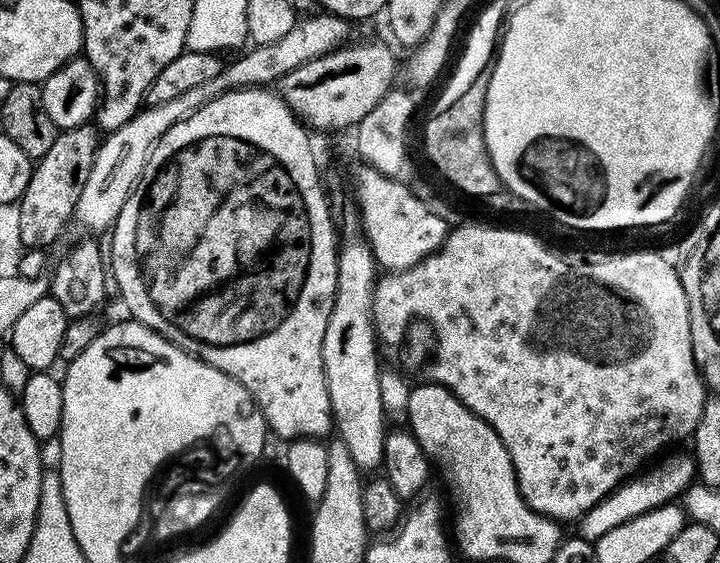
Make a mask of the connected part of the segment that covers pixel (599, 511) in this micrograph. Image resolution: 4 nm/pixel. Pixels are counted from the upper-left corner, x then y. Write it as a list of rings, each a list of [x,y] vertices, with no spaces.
[[[691,455],[666,456],[656,462],[661,462],[661,464],[653,463],[647,470],[641,471],[630,480],[623,481],[620,487],[615,488],[605,500],[598,502],[598,506],[594,506],[585,516],[580,517],[578,521],[579,539],[594,542],[602,538],[602,534],[614,530],[614,526],[622,526],[622,522],[630,522],[630,518],[638,514],[646,514],[646,510],[654,510],[661,508],[664,504],[671,504],[686,492],[689,484],[693,483],[697,475],[695,459]]]

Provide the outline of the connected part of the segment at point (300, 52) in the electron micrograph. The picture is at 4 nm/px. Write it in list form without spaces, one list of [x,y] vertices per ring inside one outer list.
[[[319,15],[308,16],[305,20],[304,17],[297,19],[296,25],[284,37],[278,38],[278,42],[249,47],[250,50],[245,56],[238,57],[233,64],[225,63],[222,71],[214,78],[210,78],[210,82],[202,82],[202,86],[194,86],[194,90],[186,90],[186,94],[178,94],[178,98],[170,98],[170,102],[158,102],[141,107],[136,116],[130,118],[130,122],[126,122],[126,126],[120,126],[118,130],[107,133],[99,141],[90,176],[86,179],[82,196],[78,200],[75,223],[80,223],[82,227],[89,228],[92,232],[100,232],[103,228],[104,231],[111,229],[116,223],[118,214],[122,214],[122,206],[126,206],[126,198],[130,198],[162,134],[166,134],[170,126],[178,126],[178,122],[190,118],[190,114],[206,106],[206,102],[218,98],[223,92],[233,92],[236,88],[275,85],[299,64],[310,62],[349,43],[349,21],[341,16]]]

